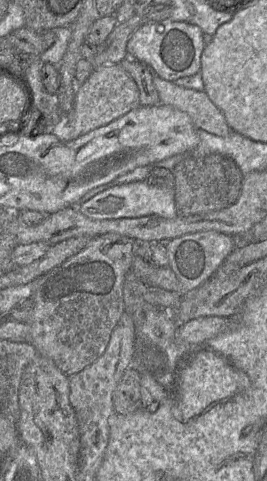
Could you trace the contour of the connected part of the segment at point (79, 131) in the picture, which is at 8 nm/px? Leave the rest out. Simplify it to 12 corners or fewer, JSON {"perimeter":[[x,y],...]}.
{"perimeter":[[120,64],[95,68],[52,133],[72,140],[141,105]]}

